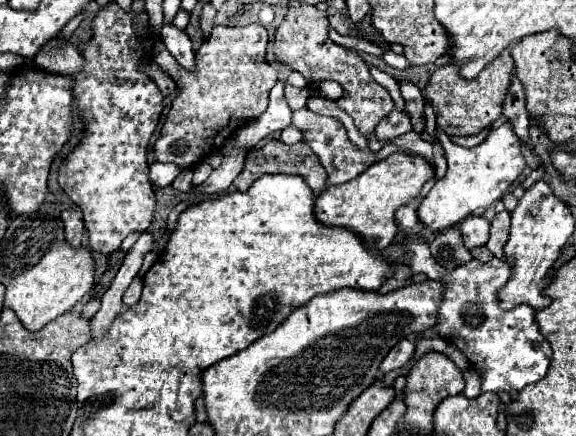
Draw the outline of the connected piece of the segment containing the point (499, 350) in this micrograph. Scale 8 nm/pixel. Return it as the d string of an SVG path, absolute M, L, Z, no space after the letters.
M419 199L401 205L395 211L395 223L399 231L405 231L405 247L413 253L411 261L407 263L411 277L425 273L429 279L443 285L443 303L437 307L437 323L431 329L435 329L439 337L451 341L467 357L467 361L481 369L483 391L521 391L521 387L543 379L549 367L551 347L537 329L535 311L529 305L519 305L513 311L501 311L497 303L497 291L511 277L509 265L495 257L489 263L471 259L453 271L437 265L429 253L427 239L421 233L413 233L413 229L419 225L419 219L415 215L417 205Z

